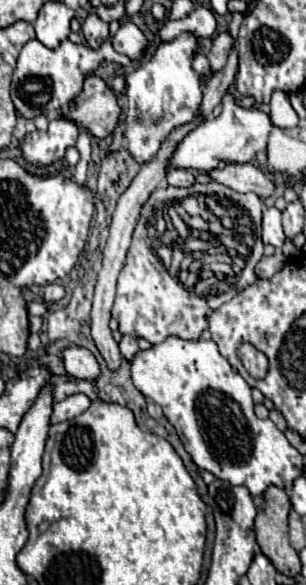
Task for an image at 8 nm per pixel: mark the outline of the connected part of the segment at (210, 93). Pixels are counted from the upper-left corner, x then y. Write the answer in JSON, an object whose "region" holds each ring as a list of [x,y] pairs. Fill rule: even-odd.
{"region":[[[233,46],[225,68],[221,72],[213,74],[213,78],[203,86],[203,102],[201,102],[203,118],[207,118],[211,114],[211,110],[221,102],[225,92],[229,92],[229,88],[233,86],[233,80],[235,80],[235,72],[237,72],[237,50]]]}

